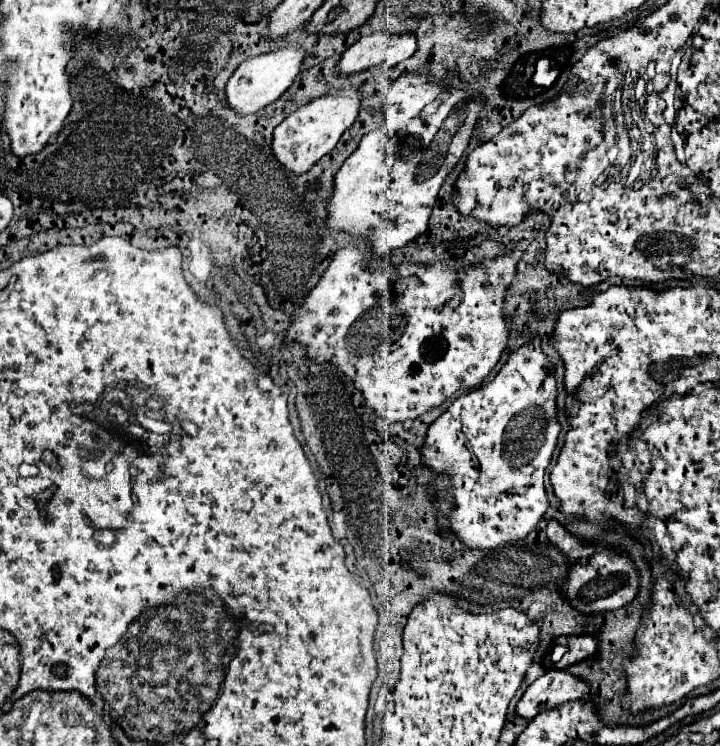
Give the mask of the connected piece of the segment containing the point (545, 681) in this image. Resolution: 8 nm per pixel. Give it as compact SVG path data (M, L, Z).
M548 670L544 676L528 686L516 706L516 714L532 720L540 712L556 708L568 700L586 698L588 694L590 684L580 676L572 676L568 670Z

